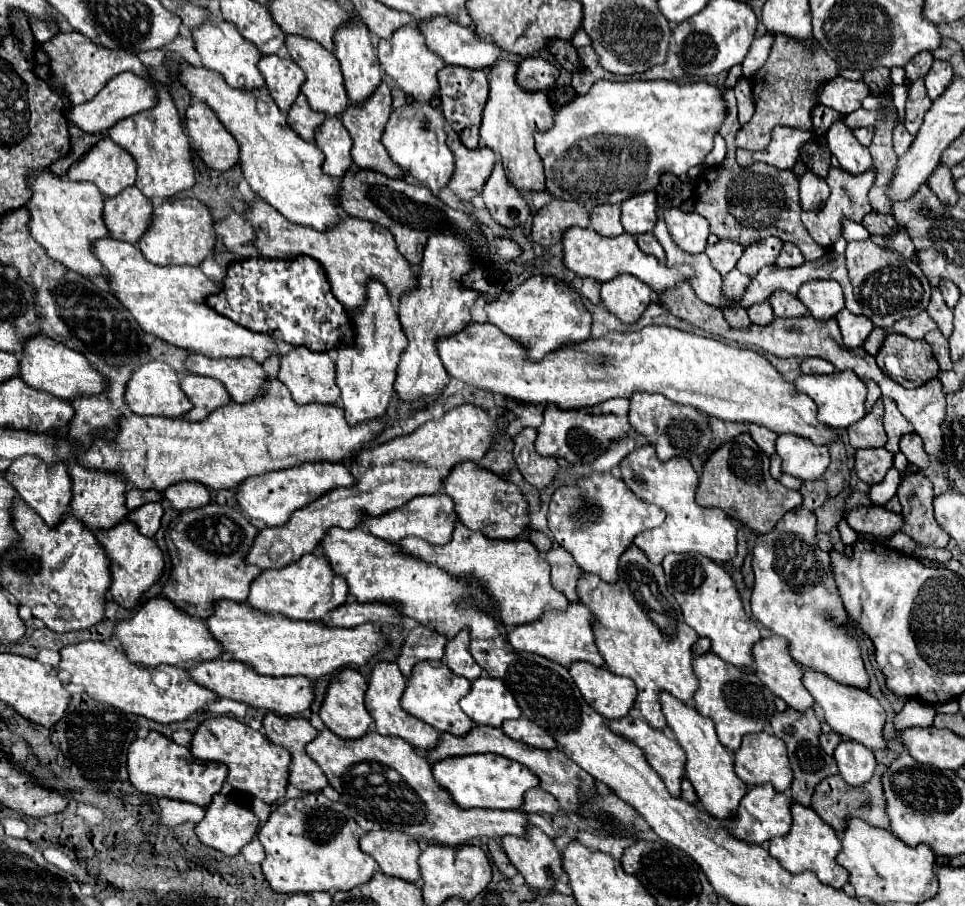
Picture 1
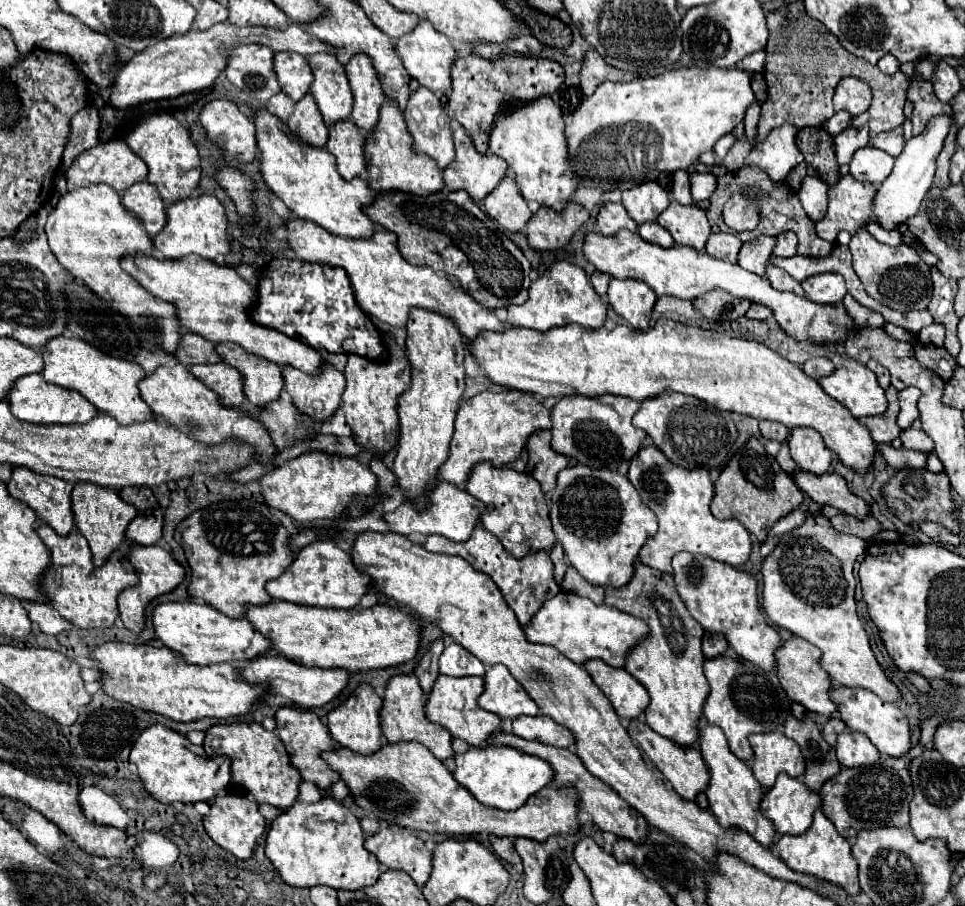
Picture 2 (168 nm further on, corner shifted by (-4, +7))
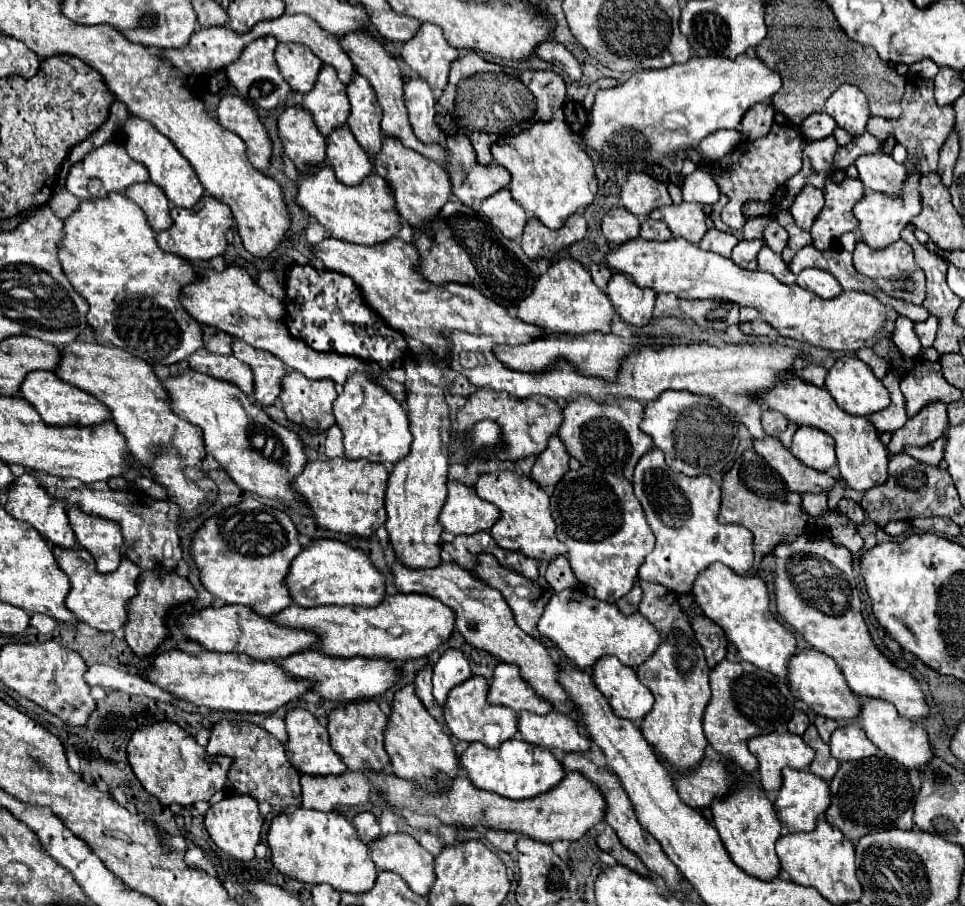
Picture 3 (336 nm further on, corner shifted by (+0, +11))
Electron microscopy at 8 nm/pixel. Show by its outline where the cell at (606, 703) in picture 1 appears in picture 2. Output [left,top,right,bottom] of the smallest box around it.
[584,659,650,719]

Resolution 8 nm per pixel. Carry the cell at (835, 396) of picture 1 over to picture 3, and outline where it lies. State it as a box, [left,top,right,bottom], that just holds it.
[826,355,890,415]

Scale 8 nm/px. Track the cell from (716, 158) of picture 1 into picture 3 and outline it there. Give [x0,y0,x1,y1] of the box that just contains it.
[698,131,740,159]

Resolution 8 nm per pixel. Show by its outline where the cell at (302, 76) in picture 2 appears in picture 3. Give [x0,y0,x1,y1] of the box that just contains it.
[276,43,322,93]

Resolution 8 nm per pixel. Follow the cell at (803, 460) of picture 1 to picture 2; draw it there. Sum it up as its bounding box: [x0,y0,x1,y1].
[788,427,834,475]

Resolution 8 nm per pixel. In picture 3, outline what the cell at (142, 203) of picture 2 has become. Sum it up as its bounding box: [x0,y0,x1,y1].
[124,181,174,233]

